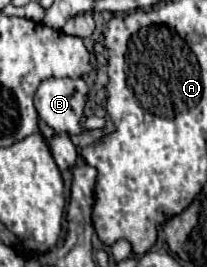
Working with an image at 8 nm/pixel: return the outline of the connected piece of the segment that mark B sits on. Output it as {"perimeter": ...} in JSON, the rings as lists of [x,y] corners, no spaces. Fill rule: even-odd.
{"perimeter":[[[46,79],[36,91],[34,105],[56,133],[80,135],[80,117],[86,105],[88,85],[84,79]]]}

